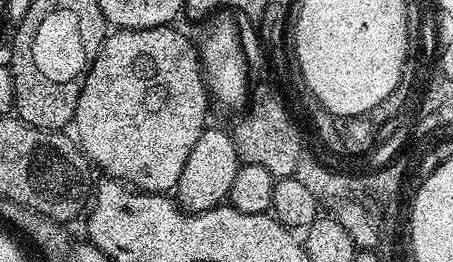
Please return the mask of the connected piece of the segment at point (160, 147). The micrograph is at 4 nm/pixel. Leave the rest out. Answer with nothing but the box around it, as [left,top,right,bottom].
[71,24,211,193]

